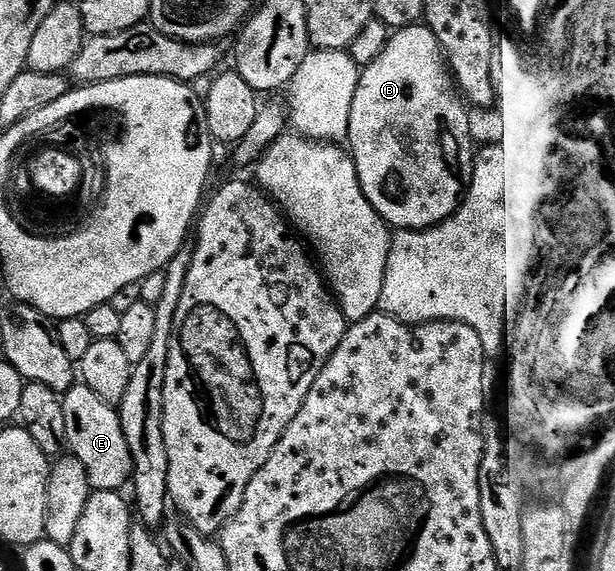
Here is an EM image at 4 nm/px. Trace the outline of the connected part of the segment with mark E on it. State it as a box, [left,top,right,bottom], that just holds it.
[61,384,134,490]

